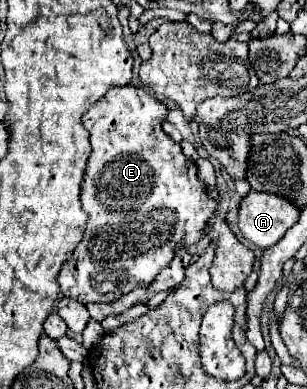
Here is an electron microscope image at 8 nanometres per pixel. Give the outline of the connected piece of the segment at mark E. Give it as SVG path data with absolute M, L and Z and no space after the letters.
M122 86L108 90L104 98L82 116L94 150L82 182L82 208L88 214L88 224L72 258L60 268L58 284L64 296L84 304L110 304L140 286L152 284L156 274L172 262L178 246L194 246L204 236L204 228L216 214L218 202L208 196L206 184L198 178L196 164L186 158L180 144L162 130L166 114L168 108L156 96L150 96L142 88Z

